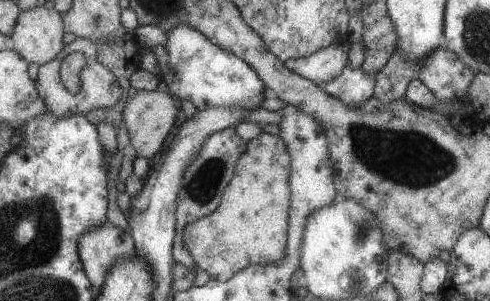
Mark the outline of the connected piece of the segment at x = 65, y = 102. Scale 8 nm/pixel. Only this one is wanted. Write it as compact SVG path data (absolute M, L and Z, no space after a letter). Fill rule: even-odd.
M78 39L64 45L64 49L60 49L60 53L51 61L44 63L38 67L38 78L35 82L36 92L40 95L40 100L44 106L54 117L68 117L68 115L85 115L92 109L103 109L104 107L112 107L118 102L121 95L121 88L117 84L116 77L104 66L100 66L96 60L96 45L91 43L88 45L87 39ZM80 52L84 55L84 65L82 67L80 89L78 93L68 93L64 89L58 69L63 56Z

